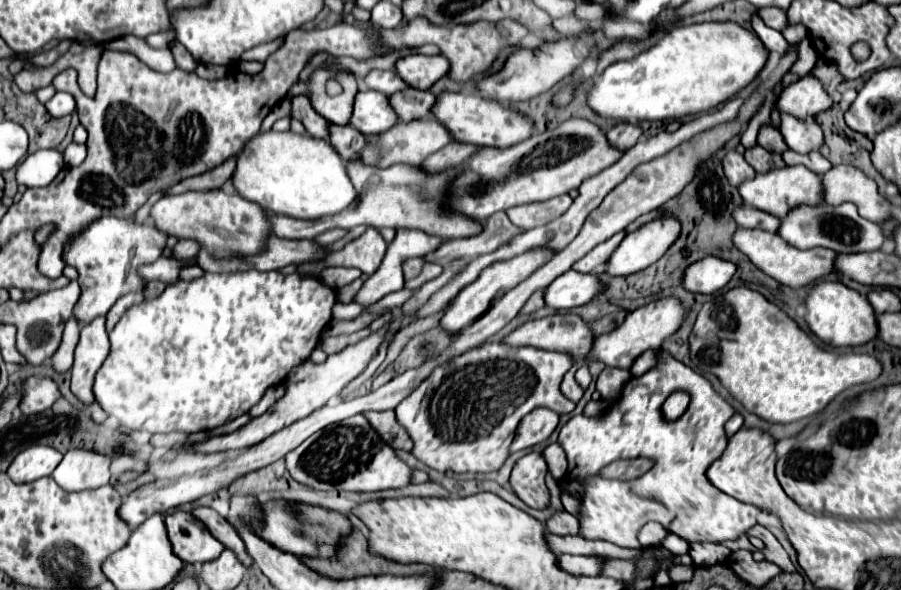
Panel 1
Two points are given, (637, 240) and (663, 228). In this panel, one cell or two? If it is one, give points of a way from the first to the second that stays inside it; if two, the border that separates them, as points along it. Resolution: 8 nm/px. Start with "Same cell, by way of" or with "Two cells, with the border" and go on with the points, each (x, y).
Same cell, by way of (652, 237)

